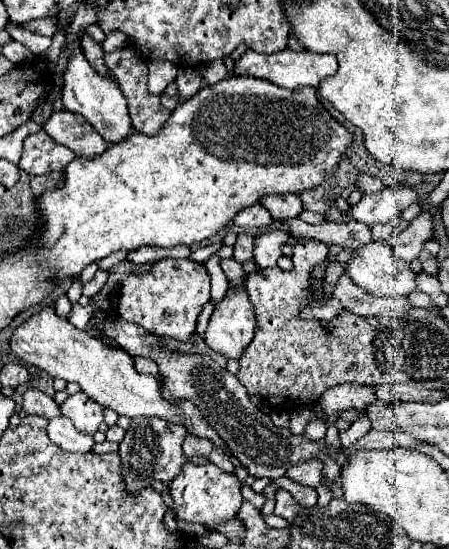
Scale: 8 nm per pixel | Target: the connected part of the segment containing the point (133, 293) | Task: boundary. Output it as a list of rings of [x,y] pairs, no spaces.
[[[161,259],[149,275],[131,275],[123,281],[119,289],[119,307],[115,313],[125,321],[145,327],[151,333],[171,335],[175,339],[187,341],[195,331],[197,315],[211,299],[209,289],[211,277],[203,263],[191,259]]]

